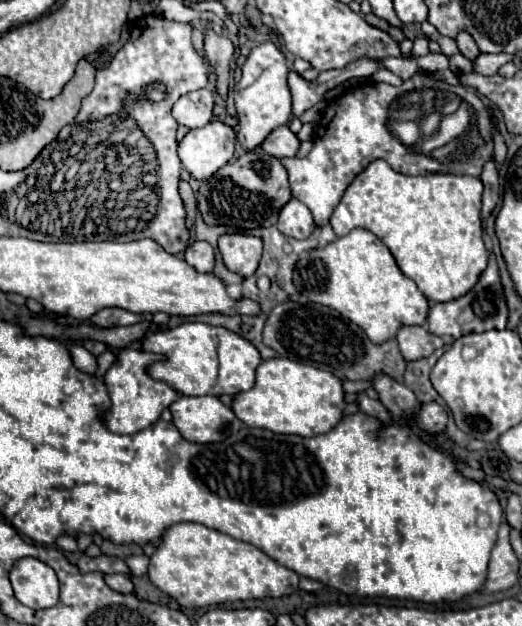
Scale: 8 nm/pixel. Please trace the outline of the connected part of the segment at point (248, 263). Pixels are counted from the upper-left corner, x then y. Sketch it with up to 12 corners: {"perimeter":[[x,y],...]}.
{"perimeter":[[245,234],[219,238],[223,264],[249,278],[263,240]]}

